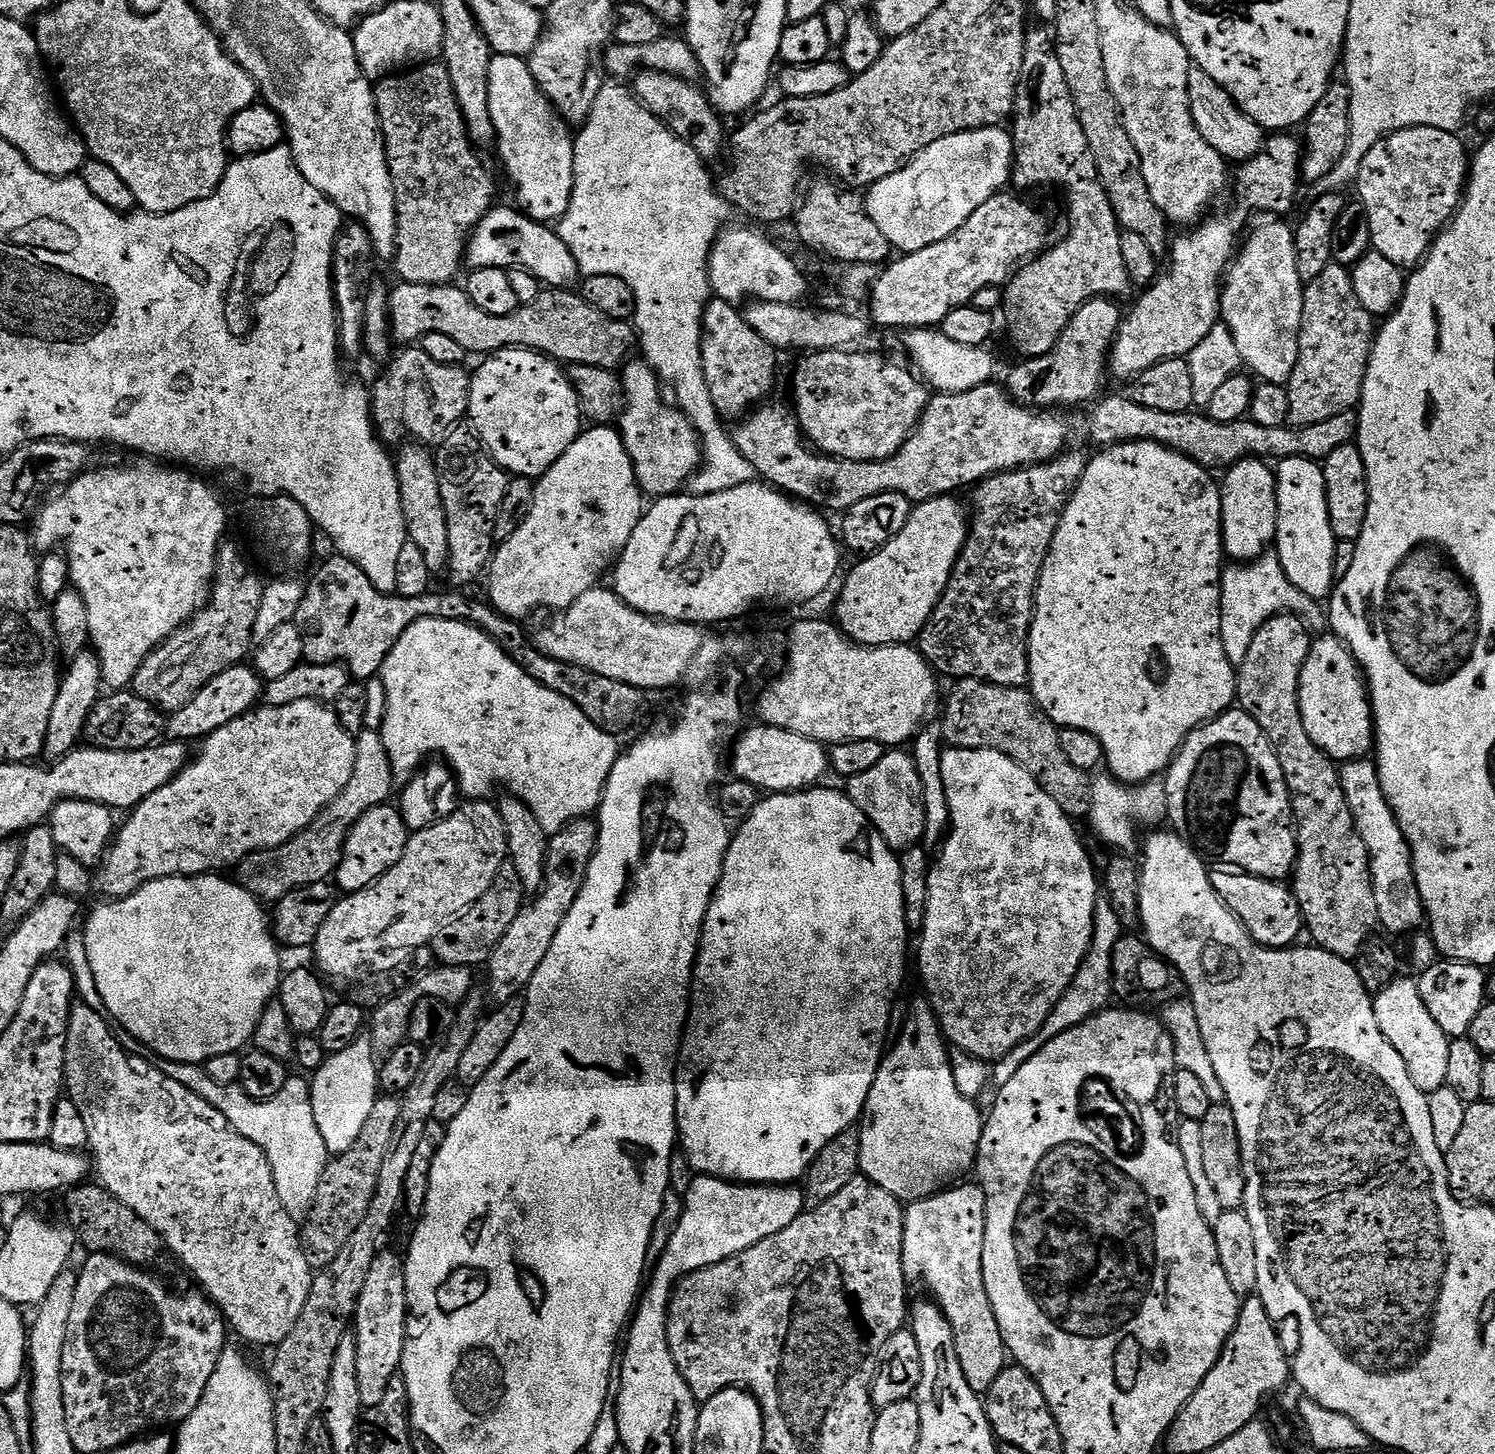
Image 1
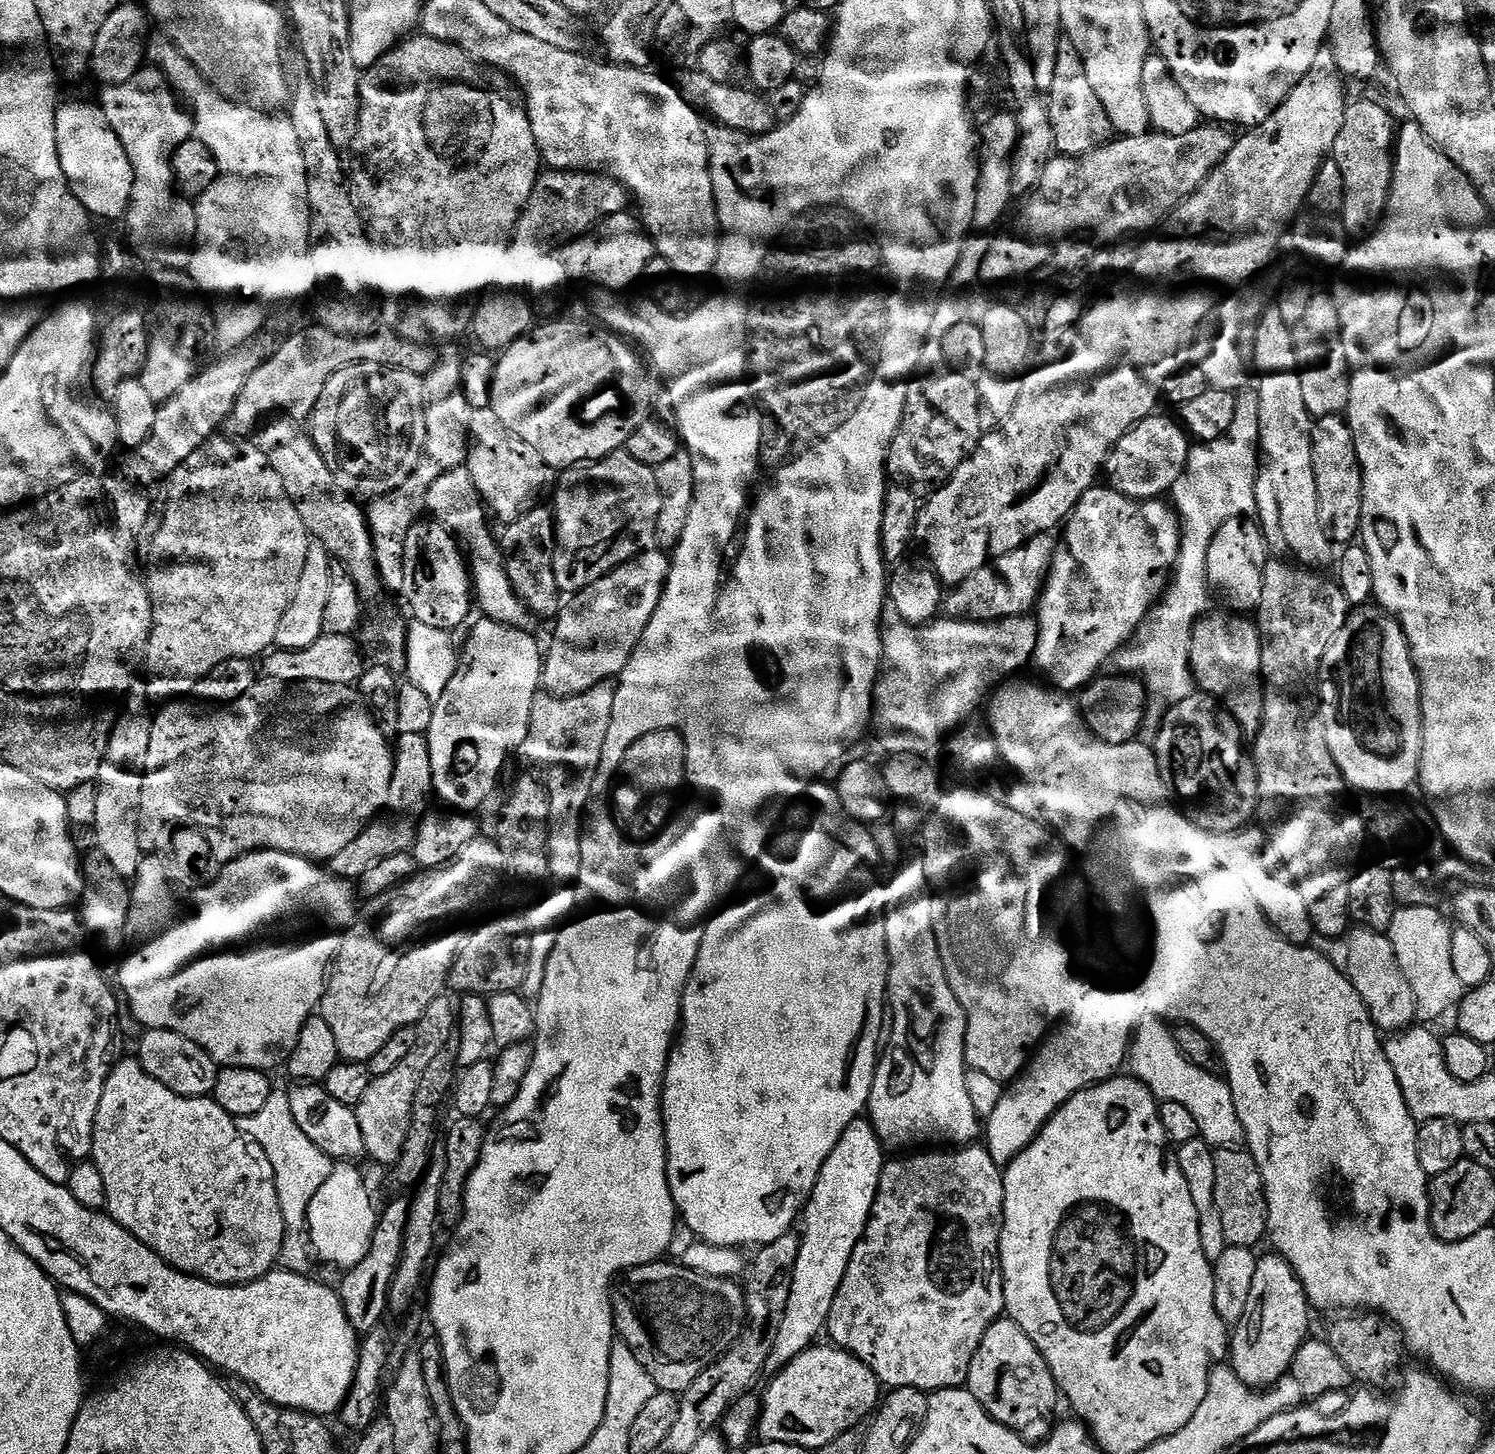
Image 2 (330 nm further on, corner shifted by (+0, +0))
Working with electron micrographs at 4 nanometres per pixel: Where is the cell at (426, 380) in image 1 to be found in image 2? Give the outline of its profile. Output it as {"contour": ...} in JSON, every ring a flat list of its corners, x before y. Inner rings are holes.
{"contour":[[359,364,338,370,338,374,326,382,326,390,322,390,322,398,318,398,318,406,312,411,310,435,322,458,326,458,326,466,330,466,337,486,347,496,371,502,377,496,401,488,421,467,428,446,427,409,424,377,406,374,406,370,397,368]]}

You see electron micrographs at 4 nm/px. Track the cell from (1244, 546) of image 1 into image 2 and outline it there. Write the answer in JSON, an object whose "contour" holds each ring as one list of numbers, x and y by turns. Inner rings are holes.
{"contour":[[1250,518,1231,519,1219,528,1207,555,1209,589,1225,609,1248,614,1260,607,1262,574,1268,561,1268,547,1260,526]]}

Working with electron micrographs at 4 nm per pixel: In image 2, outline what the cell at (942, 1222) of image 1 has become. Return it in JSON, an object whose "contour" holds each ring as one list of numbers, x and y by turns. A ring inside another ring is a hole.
{"contour":[[960,1146,955,1150,924,1150,921,1156,908,1154,905,1160,889,1159,884,1165,878,1190,874,1198,874,1206,870,1218,866,1222,866,1230,854,1246,854,1254,850,1258,850,1266,846,1266,846,1278,836,1291,834,1306,830,1306,830,1314,826,1325,826,1336,835,1347,853,1352,880,1380,885,1389,916,1388,919,1392,934,1393,943,1388,963,1388,968,1383,968,1371,974,1354,980,1349,986,1330,995,1320,1005,1315,1004,1311,1004,1275,1000,1265,1000,1235,1004,1225,1004,1178,1001,1165,994,1162,987,1147]]}

